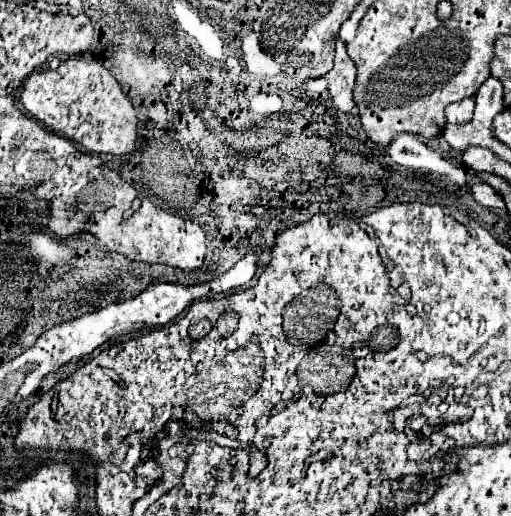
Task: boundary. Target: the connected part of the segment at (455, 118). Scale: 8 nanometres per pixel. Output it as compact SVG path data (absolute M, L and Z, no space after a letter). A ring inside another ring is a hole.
M473 97L465 98L456 102L456 104L450 104L446 108L446 118L448 122L468 122L468 118L472 118L475 108L475 100Z

